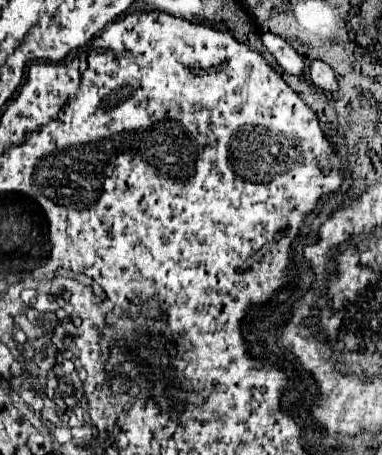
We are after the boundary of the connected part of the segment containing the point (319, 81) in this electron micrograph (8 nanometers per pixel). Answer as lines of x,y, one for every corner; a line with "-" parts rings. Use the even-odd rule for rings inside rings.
312,61
308,71
310,71
310,79
314,85
322,87
324,91
330,91
332,95
338,95
338,81
330,65
326,65
324,61

